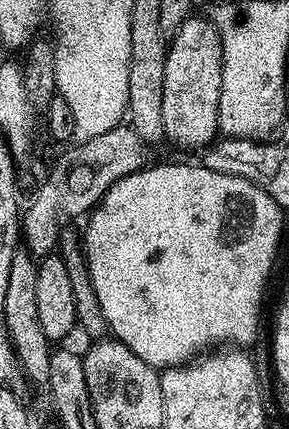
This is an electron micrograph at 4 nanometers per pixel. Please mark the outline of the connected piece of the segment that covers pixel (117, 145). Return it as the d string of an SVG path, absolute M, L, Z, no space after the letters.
M122 125L91 137L91 141L74 142L53 163L45 175L41 188L33 195L29 208L24 208L19 219L19 235L24 250L34 257L44 257L58 250L57 238L61 235L64 215L81 215L93 210L101 202L105 190L115 181L150 166L150 144L135 133L135 129Z

